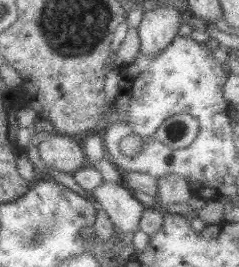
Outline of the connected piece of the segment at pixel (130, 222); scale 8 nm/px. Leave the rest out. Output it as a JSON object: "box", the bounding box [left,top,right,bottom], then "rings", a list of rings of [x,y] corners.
{"box":[92,180,146,234],"rings":[[[104,180],[92,190],[92,196],[107,213],[118,232],[135,234],[140,230],[140,218],[146,207],[134,197],[131,190]]]}

